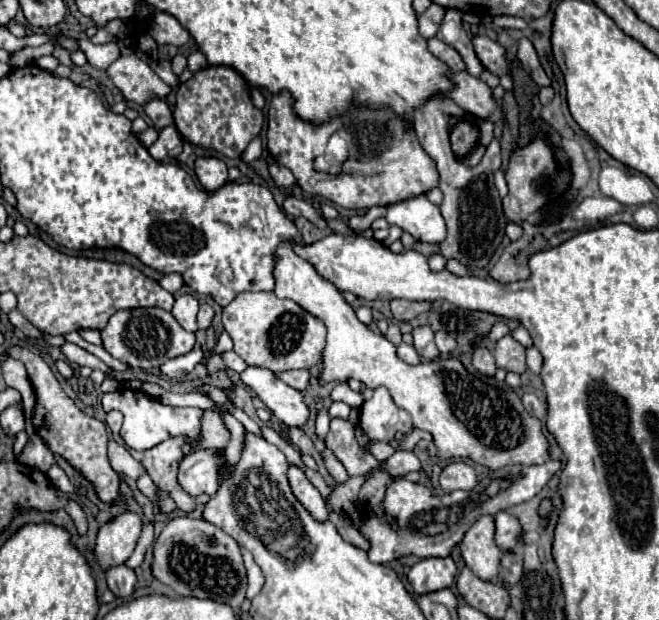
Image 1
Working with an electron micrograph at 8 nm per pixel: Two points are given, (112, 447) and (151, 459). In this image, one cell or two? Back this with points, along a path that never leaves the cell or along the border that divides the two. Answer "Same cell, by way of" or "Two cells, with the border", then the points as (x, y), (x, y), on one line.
Two cells, with the border (128, 449), (129, 454), (131, 454), (131, 456), (133, 456), (135, 460), (138, 460), (145, 467), (146, 473)

